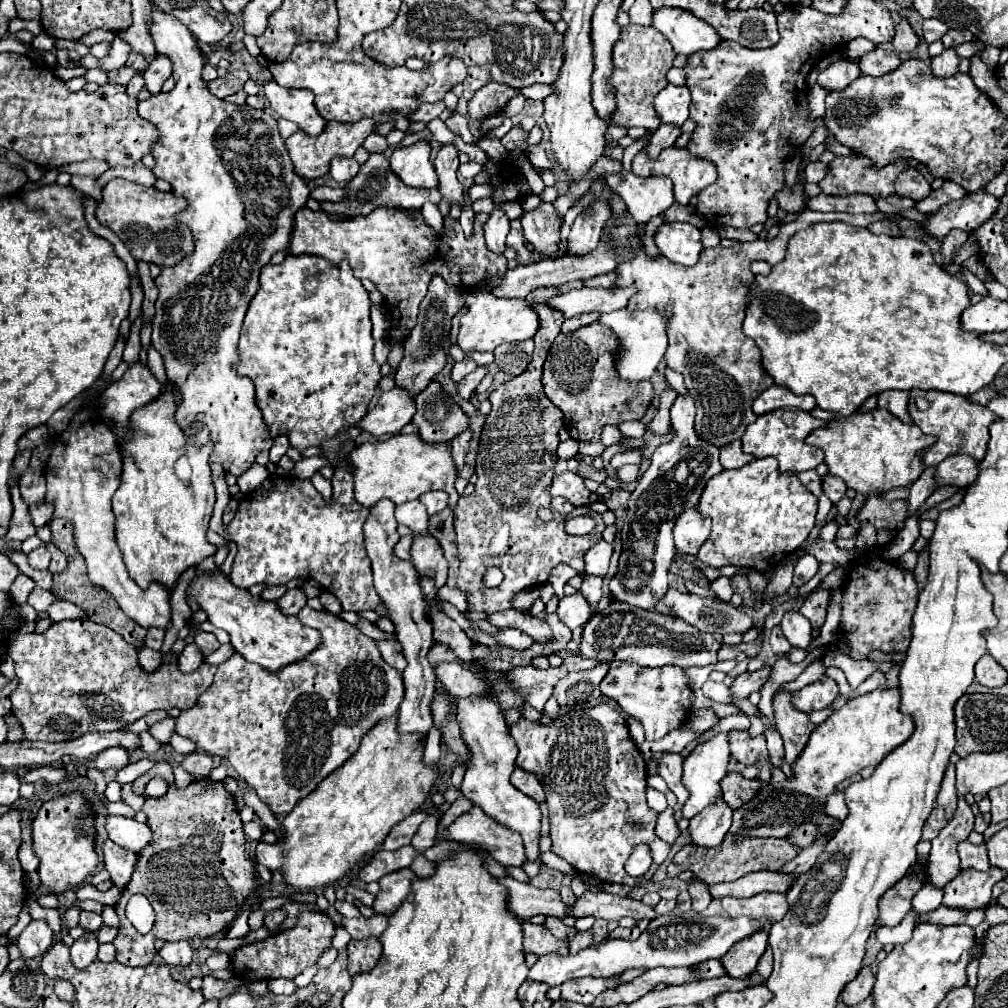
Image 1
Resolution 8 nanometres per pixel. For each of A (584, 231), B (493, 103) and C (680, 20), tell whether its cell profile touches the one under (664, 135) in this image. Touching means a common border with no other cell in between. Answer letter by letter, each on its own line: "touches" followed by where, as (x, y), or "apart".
A: apart
B: apart
C: apart

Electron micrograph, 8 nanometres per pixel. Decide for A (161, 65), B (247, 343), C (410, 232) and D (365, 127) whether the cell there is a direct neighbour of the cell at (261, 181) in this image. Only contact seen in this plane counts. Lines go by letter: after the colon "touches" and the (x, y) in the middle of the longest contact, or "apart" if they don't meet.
A: touches (170, 60)
B: touches (239, 357)
C: touches (289, 242)
D: touches (293, 164)

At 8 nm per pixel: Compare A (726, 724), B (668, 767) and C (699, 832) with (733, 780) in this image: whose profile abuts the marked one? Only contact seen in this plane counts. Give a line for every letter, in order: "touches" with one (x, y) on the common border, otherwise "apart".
A: apart
B: apart
C: touches (727, 803)

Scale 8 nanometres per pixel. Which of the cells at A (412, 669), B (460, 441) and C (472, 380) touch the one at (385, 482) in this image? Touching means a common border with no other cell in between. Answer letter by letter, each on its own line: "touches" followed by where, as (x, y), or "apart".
A: touches (382, 499)
B: touches (452, 457)
C: apart

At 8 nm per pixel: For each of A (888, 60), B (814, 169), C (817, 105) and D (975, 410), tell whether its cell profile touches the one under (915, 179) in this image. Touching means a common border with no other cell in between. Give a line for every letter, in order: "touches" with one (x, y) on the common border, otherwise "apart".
A: apart
B: apart
C: apart
D: apart

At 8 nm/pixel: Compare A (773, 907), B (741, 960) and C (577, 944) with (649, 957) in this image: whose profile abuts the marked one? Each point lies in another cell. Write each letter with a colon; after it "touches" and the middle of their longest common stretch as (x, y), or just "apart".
A: touches (752, 917)
B: touches (743, 939)
C: touches (581, 949)

